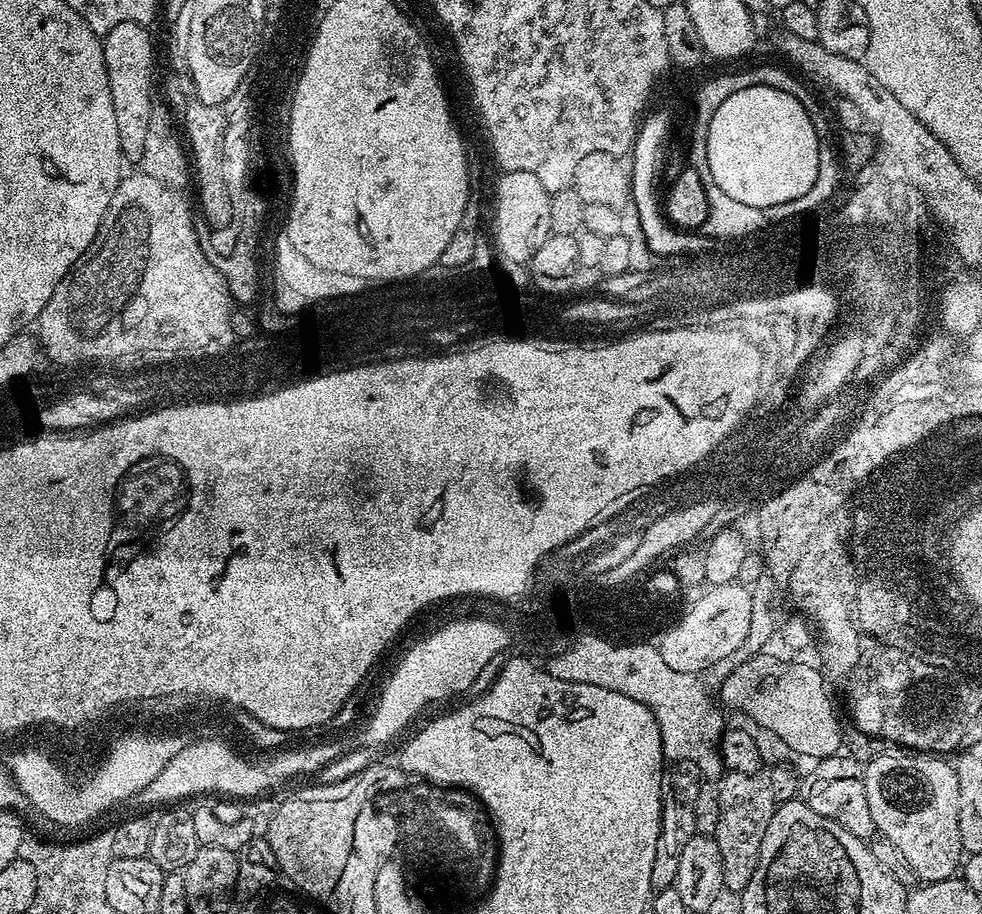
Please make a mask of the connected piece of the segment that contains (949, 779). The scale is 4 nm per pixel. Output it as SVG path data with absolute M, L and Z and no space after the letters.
M883 754L864 765L866 799L870 805L870 818L874 818L877 833L898 849L913 870L917 881L933 884L939 880L951 880L962 864L962 849L958 834L958 774L947 759L933 754L929 759L888 757Z

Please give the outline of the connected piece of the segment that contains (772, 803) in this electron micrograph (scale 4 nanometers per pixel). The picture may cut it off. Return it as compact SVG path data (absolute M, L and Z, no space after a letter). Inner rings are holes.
M728 772L720 782L718 826L714 835L718 842L718 854L722 854L724 887L741 893L750 878L754 878L758 854L762 850L762 838L766 834L766 826L770 826L770 818L774 818L778 801L770 794L767 779L755 772Z

